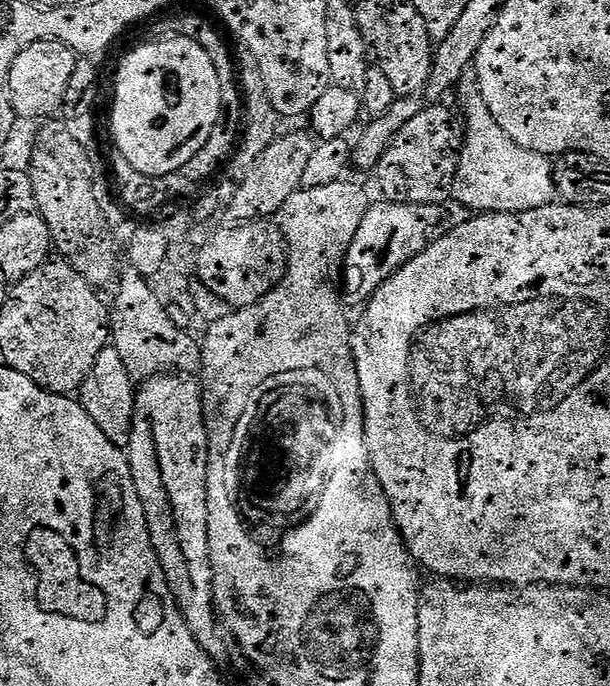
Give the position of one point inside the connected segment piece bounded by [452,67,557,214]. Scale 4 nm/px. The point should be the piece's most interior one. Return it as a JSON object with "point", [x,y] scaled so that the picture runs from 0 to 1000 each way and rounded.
{"point":[810,254]}

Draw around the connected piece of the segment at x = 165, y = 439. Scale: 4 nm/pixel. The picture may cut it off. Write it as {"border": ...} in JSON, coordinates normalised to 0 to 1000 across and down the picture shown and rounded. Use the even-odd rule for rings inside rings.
{"border":[[[308,545],[248,548],[234,555],[226,571],[228,582],[236,582],[234,593],[252,627],[252,650],[259,650],[259,679],[266,679],[266,703],[279,724],[279,743],[287,743],[289,735],[341,735],[341,628],[334,614],[334,573],[330,561],[315,554],[320,552]]]}

